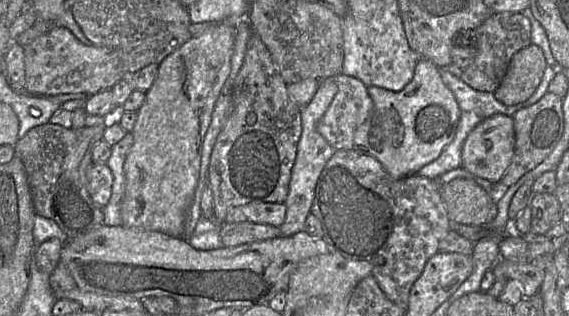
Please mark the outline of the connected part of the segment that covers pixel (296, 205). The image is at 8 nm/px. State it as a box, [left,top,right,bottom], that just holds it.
[279,78,338,236]

